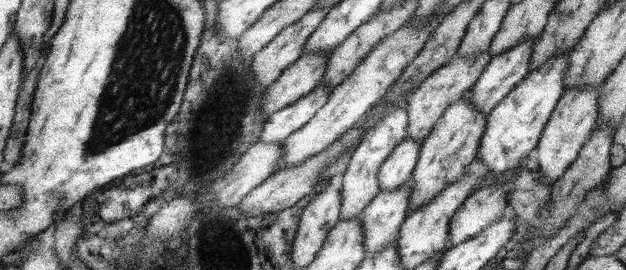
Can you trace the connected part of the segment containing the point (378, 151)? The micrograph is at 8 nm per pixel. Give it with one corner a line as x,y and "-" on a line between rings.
399,107
391,110
385,117
382,117
365,135
355,152
351,154
346,170
343,173
343,186
340,189
341,209
340,219
350,219
360,215
369,205
369,202
378,195
380,187
377,181
379,166
401,144
407,136
408,115
406,107

